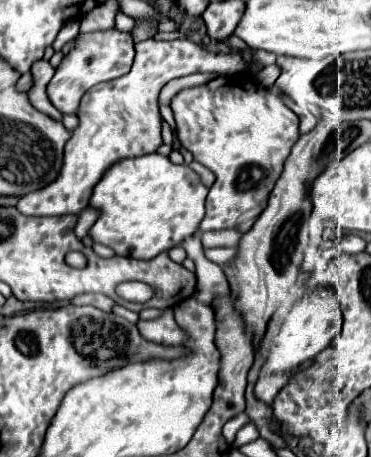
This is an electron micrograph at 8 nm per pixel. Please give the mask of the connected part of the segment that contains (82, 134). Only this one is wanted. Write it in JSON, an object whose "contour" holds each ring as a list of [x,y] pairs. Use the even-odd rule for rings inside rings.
{"contour":[[[150,38],[136,43],[132,70],[112,82],[96,84],[82,98],[78,108],[80,124],[72,132],[72,138],[66,142],[60,176],[46,188],[30,192],[18,200],[18,212],[24,216],[78,214],[90,202],[92,188],[100,182],[112,164],[124,158],[156,152],[156,148],[162,144],[162,116],[158,112],[158,96],[170,80],[196,72],[230,74],[240,70],[244,70],[240,52],[214,54],[189,39],[157,41]]]}

